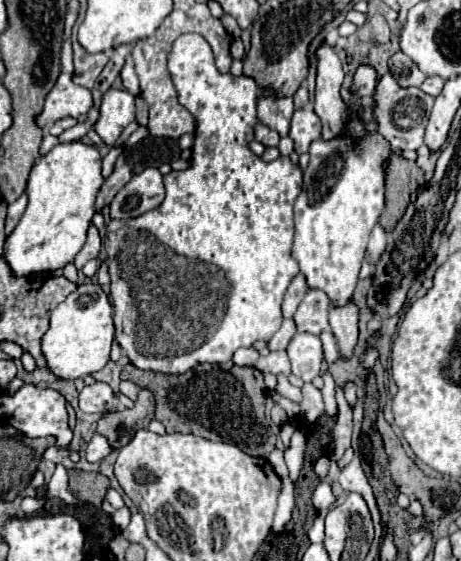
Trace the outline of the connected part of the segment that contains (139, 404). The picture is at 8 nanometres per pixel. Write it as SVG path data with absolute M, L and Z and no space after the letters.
M149 389L139 391L133 409L105 413L97 423L97 433L107 437L111 449L125 447L139 429L145 429L155 415L155 399Z

